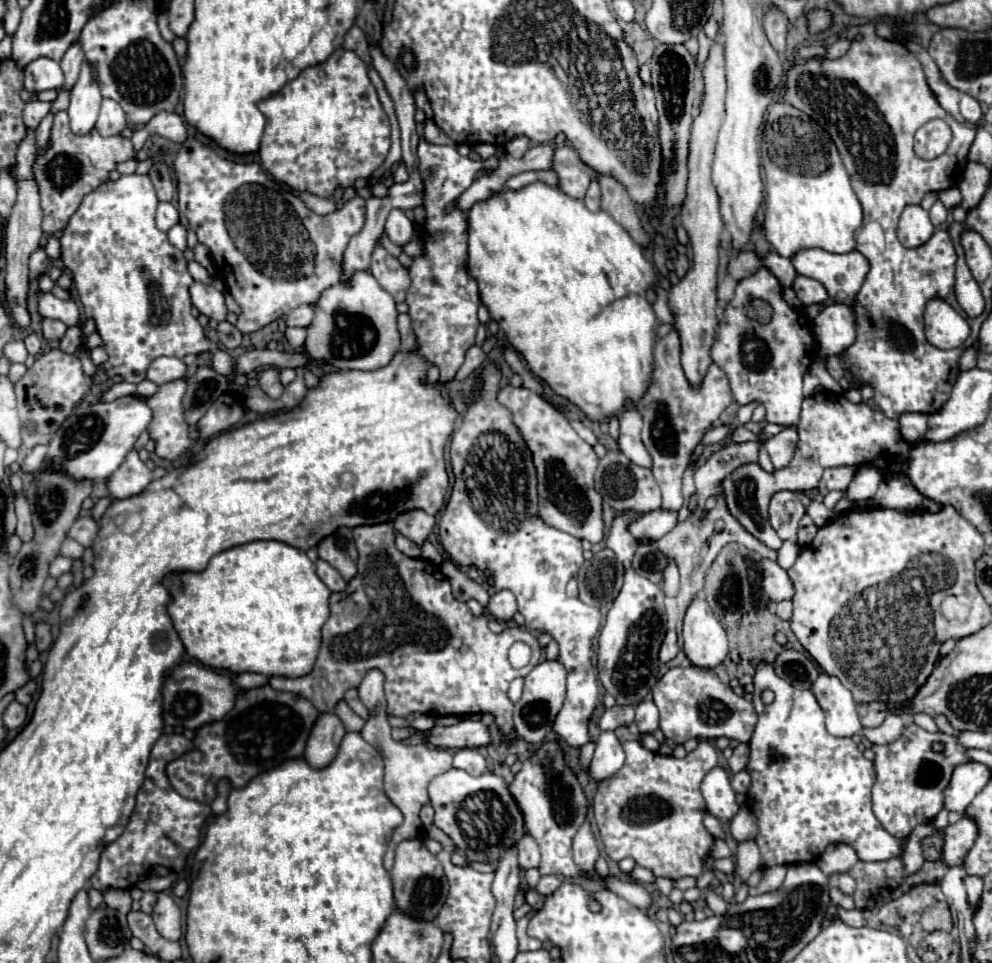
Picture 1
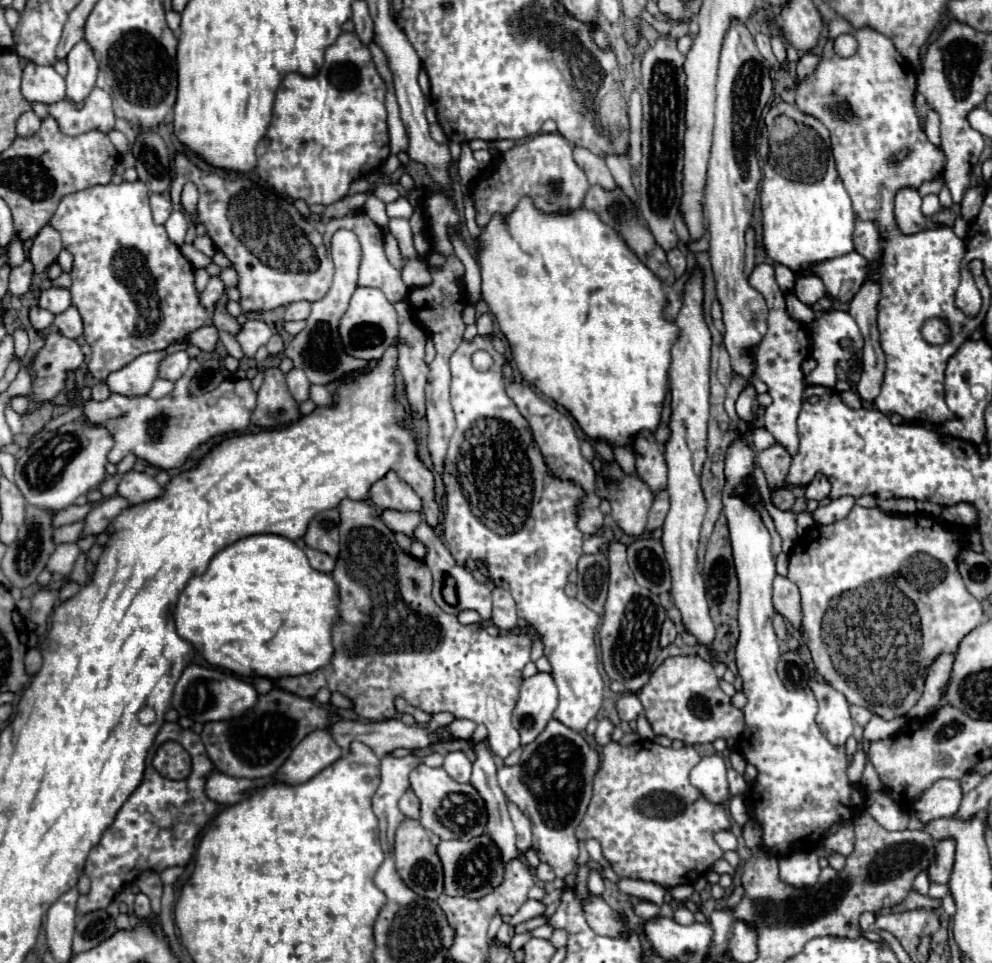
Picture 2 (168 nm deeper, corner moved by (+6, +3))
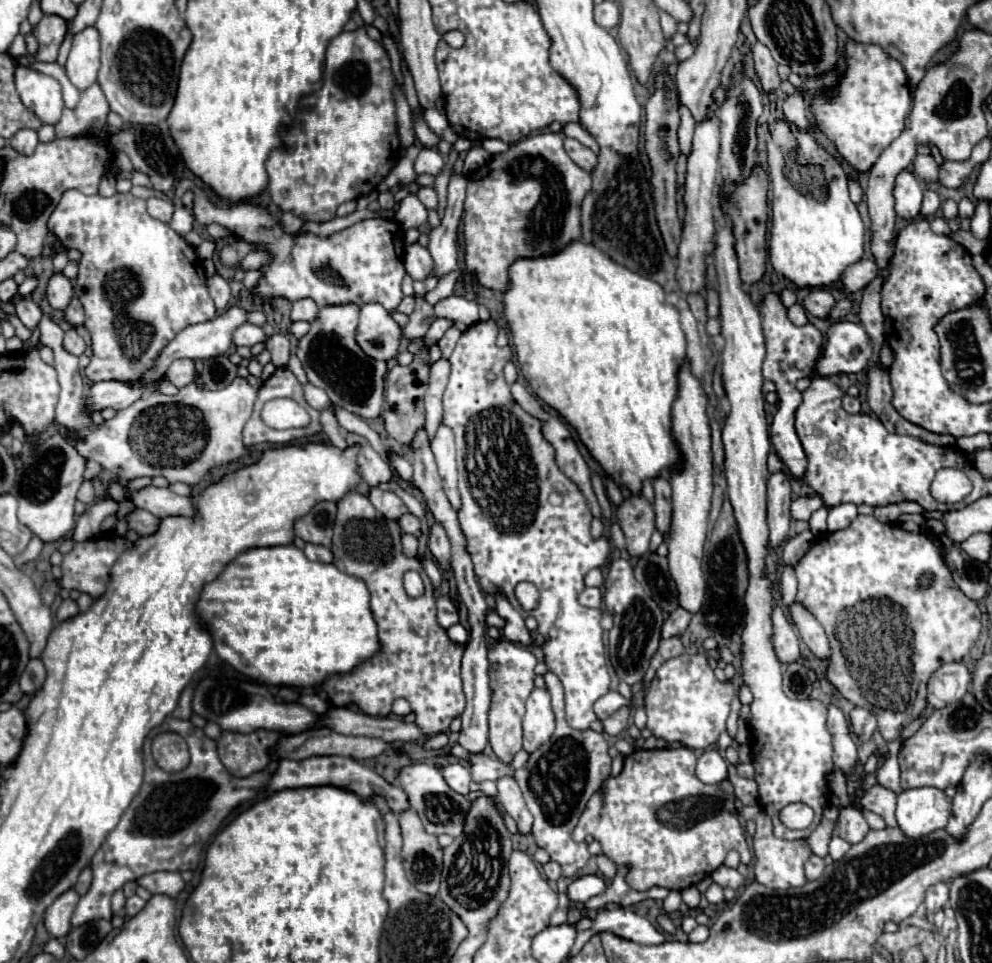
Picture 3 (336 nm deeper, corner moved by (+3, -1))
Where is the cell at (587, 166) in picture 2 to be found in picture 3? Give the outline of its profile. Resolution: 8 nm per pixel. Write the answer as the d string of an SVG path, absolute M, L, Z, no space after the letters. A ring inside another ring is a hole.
M565 138L565 150L575 164L579 164L587 172L593 172L595 164L597 164L597 154L591 148L583 146L575 138Z

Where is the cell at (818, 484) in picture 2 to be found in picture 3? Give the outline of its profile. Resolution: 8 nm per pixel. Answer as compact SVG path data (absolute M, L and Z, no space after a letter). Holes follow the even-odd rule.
M817 494L811 496L801 496L795 502L791 502L791 518L793 520L809 520L815 510L823 506L821 498Z

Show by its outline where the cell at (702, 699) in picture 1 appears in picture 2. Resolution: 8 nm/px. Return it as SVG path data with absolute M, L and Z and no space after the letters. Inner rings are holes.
M700 656L666 658L652 672L648 684L638 696L654 734L668 736L670 740L678 738L684 744L704 744L714 742L716 738L738 739L745 728L742 710L736 708L730 696L720 690L714 667Z

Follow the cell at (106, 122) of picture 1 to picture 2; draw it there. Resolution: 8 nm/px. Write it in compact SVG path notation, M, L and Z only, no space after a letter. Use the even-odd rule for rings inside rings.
M100 88L92 90L82 110L76 110L70 102L60 100L48 106L48 114L52 114L58 120L60 130L68 136L78 136L90 130L110 132L114 128L112 98L108 92Z

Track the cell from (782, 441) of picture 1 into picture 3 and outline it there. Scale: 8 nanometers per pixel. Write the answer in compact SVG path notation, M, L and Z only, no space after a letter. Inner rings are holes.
M783 472L771 474L767 484L767 524L769 524L769 544L779 548L789 532L789 504L791 504L791 484Z

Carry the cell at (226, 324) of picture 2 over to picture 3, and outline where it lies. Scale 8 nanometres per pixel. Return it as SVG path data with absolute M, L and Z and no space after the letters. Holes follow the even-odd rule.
M243 324L243 328L235 330L233 342L235 342L235 346L255 346L257 342L263 342L265 338L267 336L265 336L265 332L259 326Z

